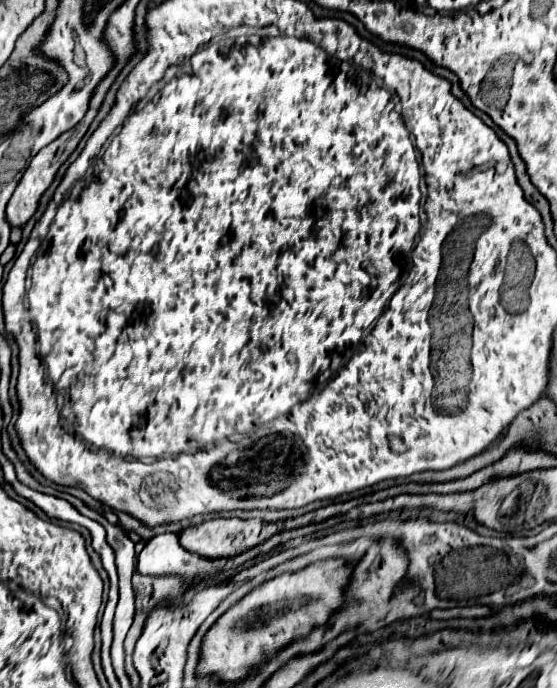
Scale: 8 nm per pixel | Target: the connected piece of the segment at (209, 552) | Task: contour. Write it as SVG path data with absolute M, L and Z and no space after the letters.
M327 507L327 509L319 509L319 511L313 511L313 513L307 513L307 515L301 515L301 517L295 517L295 519L285 519L285 521L277 521L277 523L263 523L263 521L257 521L257 519L251 519L251 521L243 521L243 519L213 519L213 521L205 521L197 527L189 527L185 529L181 535L179 535L179 543L195 553L195 555L201 555L201 557L207 557L207 559L217 559L217 557L235 557L243 551L249 551L253 549L255 545L267 541L269 537L281 533L281 531L291 531L291 529L297 529L297 527L303 527L307 523L317 523L317 521L323 521L327 517L333 515L333 507Z

